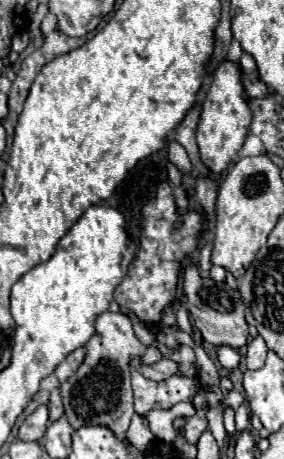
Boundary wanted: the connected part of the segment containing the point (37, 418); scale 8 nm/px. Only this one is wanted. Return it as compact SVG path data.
M38 406L30 416L26 416L24 424L18 428L20 440L40 440L48 428L48 408Z

